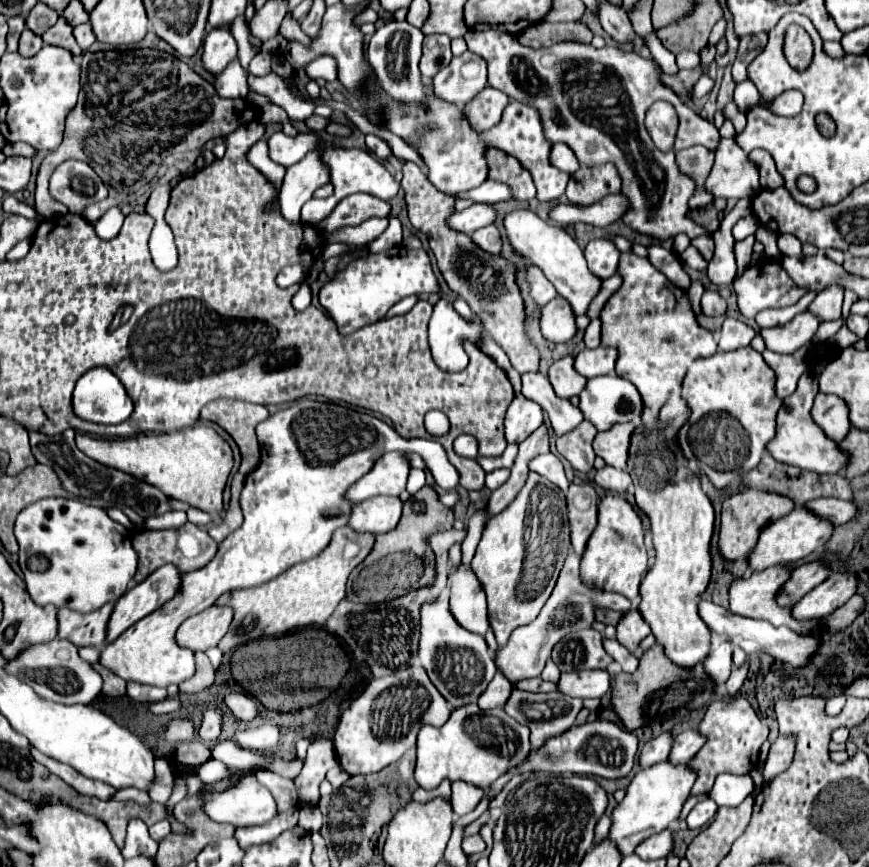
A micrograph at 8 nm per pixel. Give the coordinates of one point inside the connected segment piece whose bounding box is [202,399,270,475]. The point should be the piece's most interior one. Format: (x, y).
(240, 419)

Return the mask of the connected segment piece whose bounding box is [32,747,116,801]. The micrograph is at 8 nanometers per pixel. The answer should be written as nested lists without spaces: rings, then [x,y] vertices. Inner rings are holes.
[[[32,747],[32,757],[38,763],[42,763],[44,767],[48,767],[50,773],[58,775],[60,779],[64,779],[64,783],[68,783],[72,789],[76,789],[82,795],[92,795],[92,797],[98,797],[98,799],[104,799],[106,801],[106,799],[110,799],[116,793],[116,789],[110,787],[108,783],[86,779],[84,775],[78,775],[78,771],[74,771],[72,767],[66,767],[64,763],[58,763],[58,761],[42,755],[40,751],[34,751],[34,747]]]

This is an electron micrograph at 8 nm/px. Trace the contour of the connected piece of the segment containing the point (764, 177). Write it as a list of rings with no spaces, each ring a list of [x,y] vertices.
[[[756,149],[748,155],[748,159],[752,163],[758,165],[758,171],[760,171],[760,185],[764,189],[774,189],[774,187],[780,187],[782,185],[782,179],[776,171],[776,165],[774,165],[774,159],[768,155],[768,151],[762,151],[762,149]]]

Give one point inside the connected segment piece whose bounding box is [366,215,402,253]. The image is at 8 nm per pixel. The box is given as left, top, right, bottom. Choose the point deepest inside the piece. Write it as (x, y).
(392, 236)

